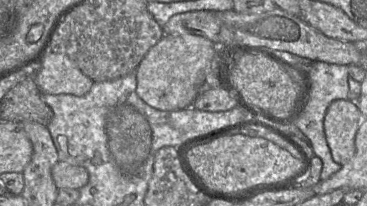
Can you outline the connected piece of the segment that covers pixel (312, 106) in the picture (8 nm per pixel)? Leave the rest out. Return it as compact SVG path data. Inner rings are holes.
M313 61L312 68L307 73L311 85L309 98L302 114L294 124L296 124L296 126L310 139L315 156L318 156L322 160L323 167L320 174L320 180L324 181L338 172L342 167L342 165L336 163L332 158L324 132L324 118L333 101L348 99L349 67L347 65L336 65L321 61Z

